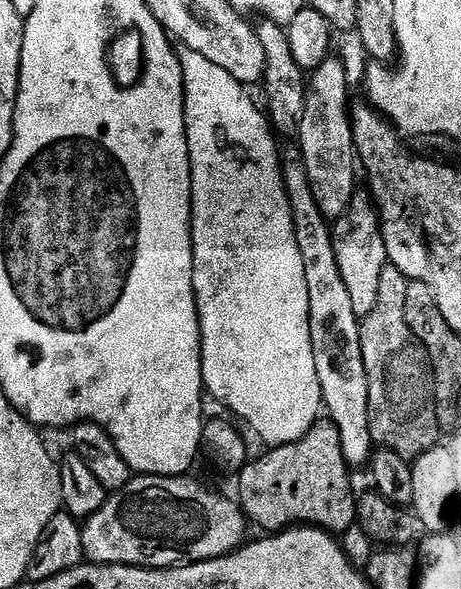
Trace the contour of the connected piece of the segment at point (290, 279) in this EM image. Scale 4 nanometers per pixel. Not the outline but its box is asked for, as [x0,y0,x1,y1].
[180,49,322,447]

